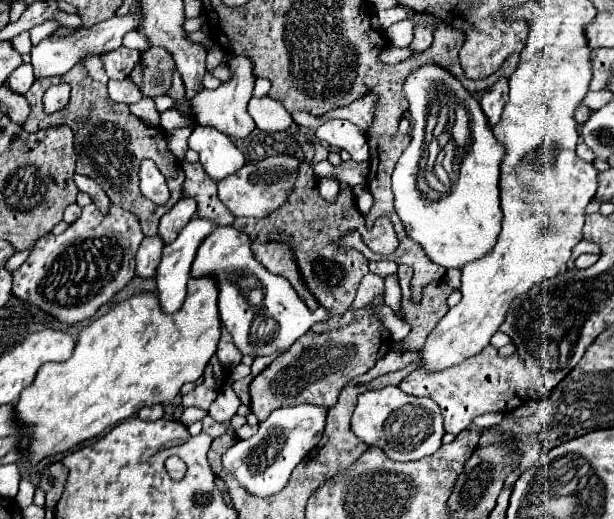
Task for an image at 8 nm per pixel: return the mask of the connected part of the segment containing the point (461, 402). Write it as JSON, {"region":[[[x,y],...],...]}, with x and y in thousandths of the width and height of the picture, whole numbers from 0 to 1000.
{"region":[[[793,665],[783,680],[774,688],[764,688],[751,703],[741,703],[735,711],[725,711],[712,719],[689,719],[689,711],[676,711],[666,719],[666,726],[650,742],[660,757],[679,761],[679,765],[702,765],[725,803],[725,830],[748,838],[754,827],[761,827],[770,811],[770,803],[787,796],[832,796],[852,776],[862,773],[862,746],[865,726],[842,680],[829,688],[813,688],[809,672]]]}

